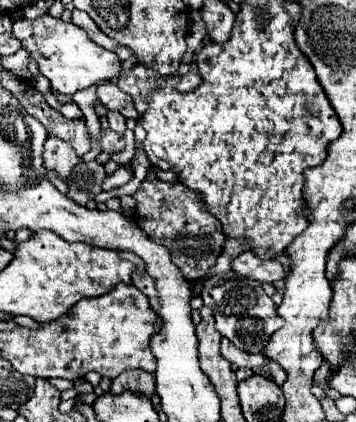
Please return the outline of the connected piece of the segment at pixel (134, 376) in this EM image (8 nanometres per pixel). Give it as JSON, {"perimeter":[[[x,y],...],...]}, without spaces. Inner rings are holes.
{"perimeter":[[[128,369],[124,373],[120,373],[116,379],[112,379],[110,385],[110,393],[118,395],[123,391],[134,391],[134,393],[142,393],[142,395],[152,395],[154,389],[154,375],[142,369]]]}

